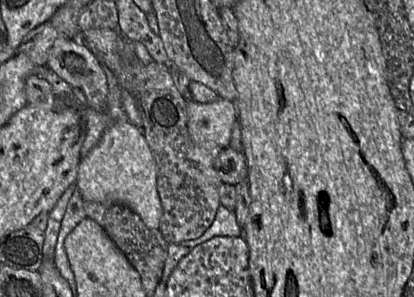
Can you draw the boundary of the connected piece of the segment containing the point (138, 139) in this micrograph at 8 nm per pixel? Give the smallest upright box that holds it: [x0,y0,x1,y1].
[74,121,163,228]

